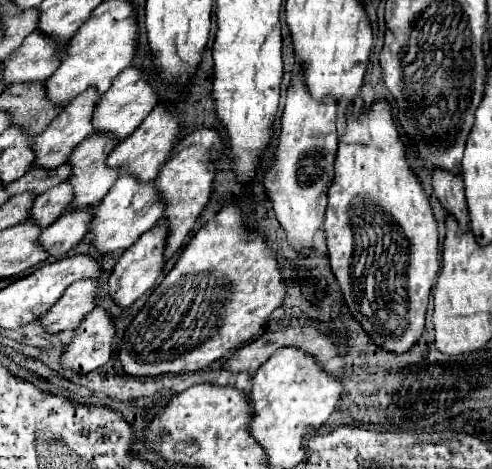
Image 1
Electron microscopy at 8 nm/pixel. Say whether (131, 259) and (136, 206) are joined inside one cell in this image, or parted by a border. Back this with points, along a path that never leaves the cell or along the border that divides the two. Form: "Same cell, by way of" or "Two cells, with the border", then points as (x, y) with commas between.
Two cells, with the border (124, 251), (134, 245), (146, 231), (149, 231), (154, 225), (163, 221)

